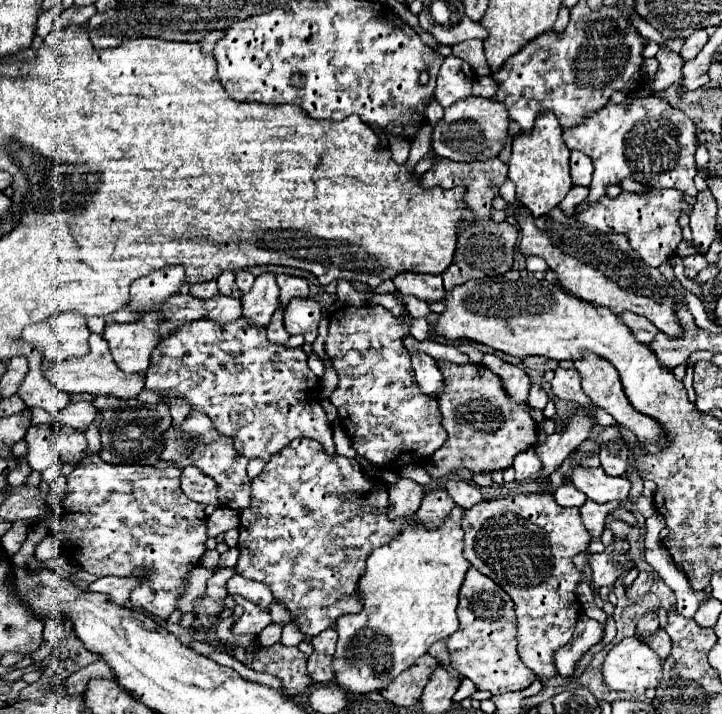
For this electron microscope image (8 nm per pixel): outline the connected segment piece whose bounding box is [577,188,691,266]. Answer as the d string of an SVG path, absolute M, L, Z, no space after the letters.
M649 188L647 194L621 192L617 198L605 196L601 198L601 204L595 204L585 212L577 212L577 220L593 228L605 228L607 232L625 234L631 248L639 252L645 264L659 266L667 262L667 258L681 242L681 228L677 224L681 210L691 210L691 206L687 206L683 200L683 192L677 192L675 188Z

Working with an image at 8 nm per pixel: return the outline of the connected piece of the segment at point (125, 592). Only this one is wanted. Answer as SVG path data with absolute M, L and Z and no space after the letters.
M103 576L95 582L87 584L87 592L101 592L107 594L109 600L117 606L129 608L129 592L137 586L137 578L117 578L117 576Z

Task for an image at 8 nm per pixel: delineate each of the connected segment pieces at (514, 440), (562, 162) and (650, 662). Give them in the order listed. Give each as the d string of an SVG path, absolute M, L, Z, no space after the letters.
M437 362L437 366L445 380L445 392L437 400L447 440L431 456L433 468L427 468L427 472L433 478L441 478L457 468L469 468L473 474L505 470L519 452L537 444L537 422L531 418L531 408L513 402L497 374L481 364Z
M543 112L543 116L535 120L531 134L515 136L509 160L509 180L517 188L519 202L527 206L533 216L545 216L573 188L569 174L569 148L561 138L561 126L557 124L553 112Z
M623 638L615 644L603 662L603 682L609 690L643 696L645 690L657 688L661 680L659 656L637 638Z

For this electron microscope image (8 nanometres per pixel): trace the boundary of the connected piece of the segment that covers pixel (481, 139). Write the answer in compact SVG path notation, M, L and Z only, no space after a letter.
M469 96L453 104L453 108L447 108L443 120L437 122L437 126L433 128L433 150L441 158L457 162L485 162L489 158L497 158L509 138L509 124L511 118L505 104L493 98Z

